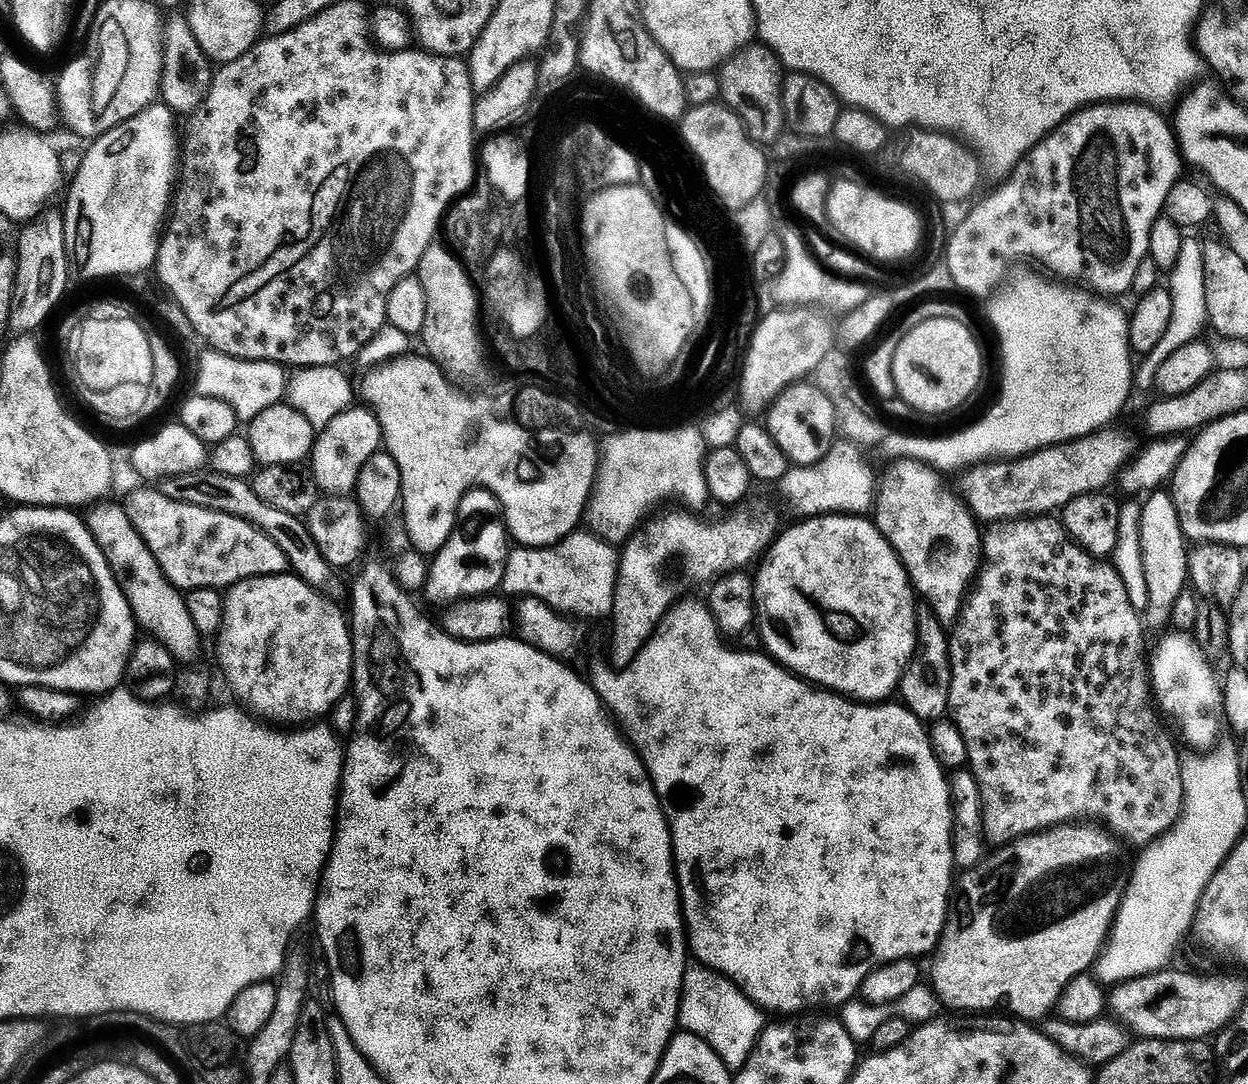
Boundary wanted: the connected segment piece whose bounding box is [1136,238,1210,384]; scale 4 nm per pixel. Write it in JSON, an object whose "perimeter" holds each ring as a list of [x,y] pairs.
{"perimeter":[[[1185,238],[1182,242],[1182,254],[1178,254],[1178,262],[1172,267],[1170,273],[1170,291],[1174,298],[1174,318],[1170,318],[1170,327],[1158,342],[1158,347],[1150,350],[1148,356],[1139,361],[1140,369],[1136,372],[1136,380],[1140,384],[1152,384],[1157,379],[1159,368],[1176,350],[1192,341],[1199,341],[1204,335],[1204,327],[1209,327],[1207,308],[1207,288],[1204,285],[1203,245],[1201,241]]]}

